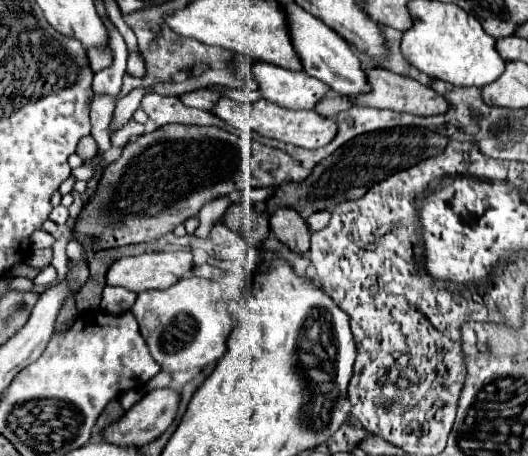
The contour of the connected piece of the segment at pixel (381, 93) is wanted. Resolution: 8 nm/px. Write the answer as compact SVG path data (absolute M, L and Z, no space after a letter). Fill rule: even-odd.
M371 69L371 71L367 71L367 79L369 79L369 85L373 87L373 91L369 95L353 97L351 101L355 105L391 109L391 111L397 111L397 113L413 113L413 115L423 115L423 117L443 115L445 111L449 111L449 103L443 95L439 95L435 89L431 89L427 85L417 83L411 77L403 77L403 75L397 75L397 73L387 71L387 69Z

